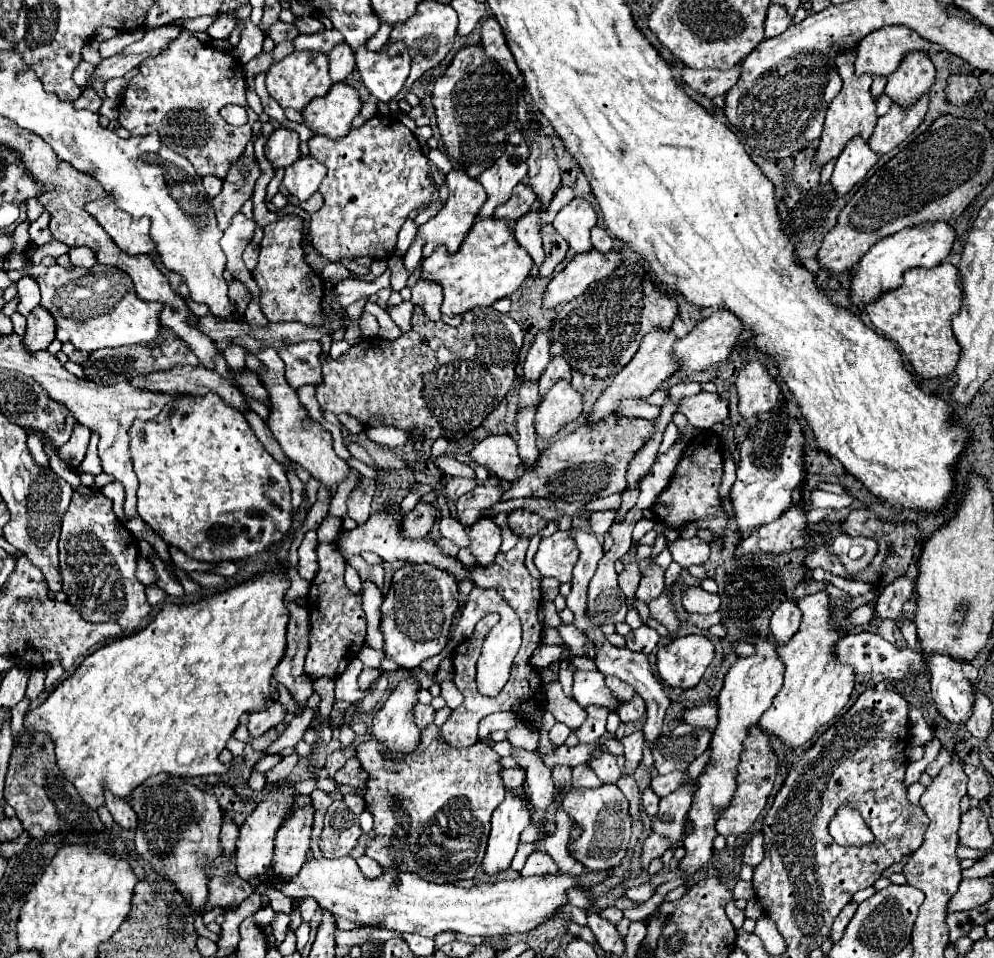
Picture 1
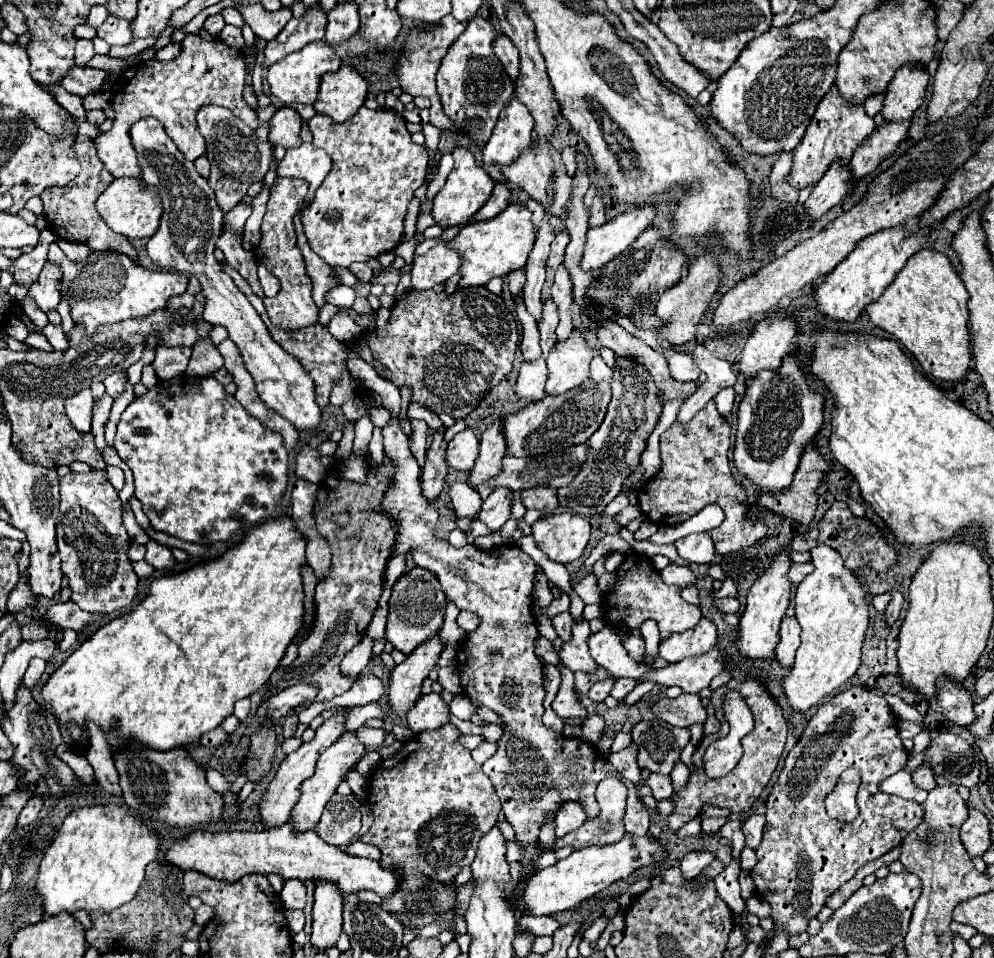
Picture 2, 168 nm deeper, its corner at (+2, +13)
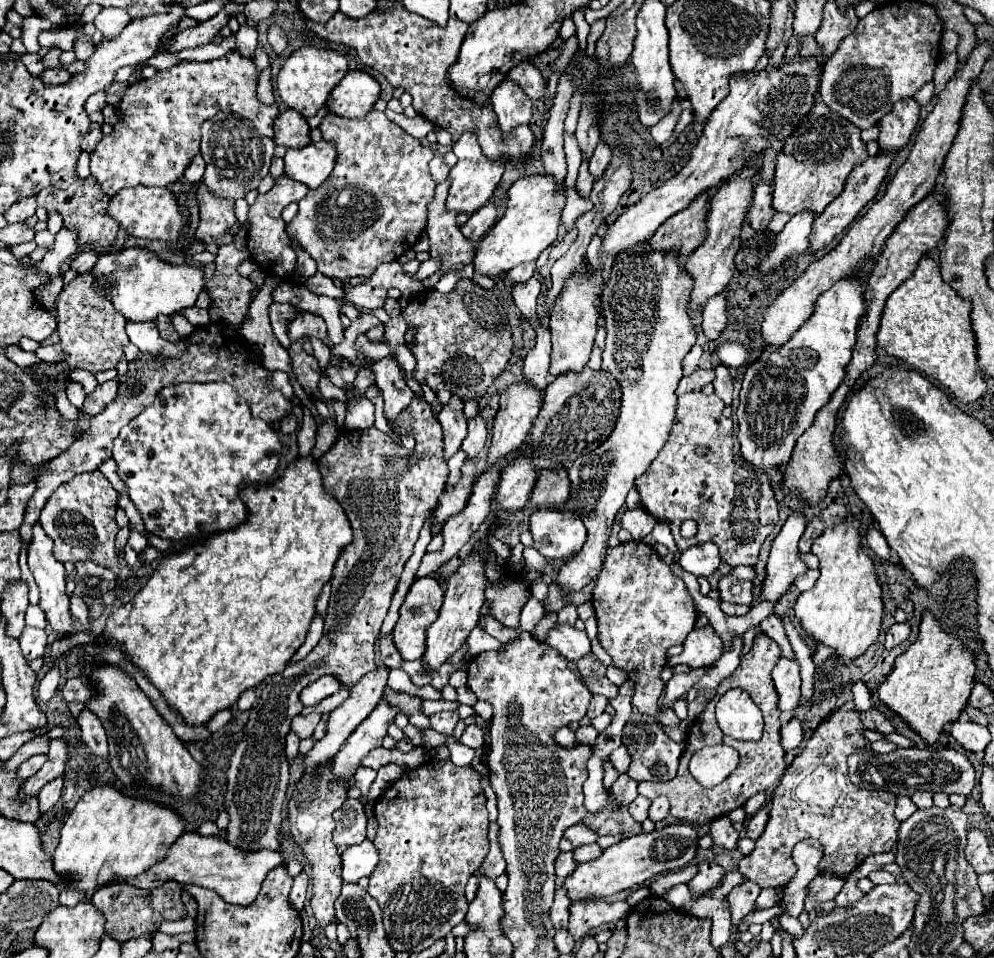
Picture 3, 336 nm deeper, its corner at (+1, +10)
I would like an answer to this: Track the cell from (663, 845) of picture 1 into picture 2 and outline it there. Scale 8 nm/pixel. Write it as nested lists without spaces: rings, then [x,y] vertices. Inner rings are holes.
[[[731,680],[729,684],[725,684],[723,688],[715,690],[711,700],[713,704],[723,704],[723,698],[727,692],[731,690],[737,690],[741,692],[743,700],[749,704],[749,710],[753,712],[753,720],[755,720],[755,726],[753,726],[753,732],[745,734],[741,738],[741,746],[743,746],[743,756],[741,760],[737,762],[737,766],[729,772],[729,776],[721,776],[721,778],[709,778],[705,774],[705,768],[703,768],[703,754],[707,750],[707,746],[713,742],[713,738],[717,736],[727,736],[729,732],[729,724],[725,720],[725,712],[723,708],[715,708],[715,716],[717,720],[721,722],[721,730],[713,736],[705,736],[701,740],[701,744],[697,746],[695,752],[697,754],[697,770],[695,774],[689,776],[689,784],[683,792],[675,794],[673,800],[675,800],[675,812],[669,816],[669,828],[671,830],[677,830],[681,828],[683,824],[687,824],[687,820],[691,820],[693,816],[699,814],[701,806],[703,804],[713,804],[713,806],[719,806],[719,808],[727,808],[731,814],[737,814],[737,812],[749,812],[751,806],[755,804],[755,800],[759,798],[759,794],[763,792],[763,788],[767,786],[771,774],[775,772],[777,768],[777,762],[783,754],[783,746],[785,746],[785,738],[787,738],[787,724],[785,724],[785,718],[783,718],[783,712],[781,708],[771,700],[771,696],[765,692],[765,688],[757,682],[757,680]]]

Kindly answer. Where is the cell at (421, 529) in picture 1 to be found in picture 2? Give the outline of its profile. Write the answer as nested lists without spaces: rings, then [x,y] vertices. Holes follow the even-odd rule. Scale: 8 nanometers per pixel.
[[[443,432],[433,436],[433,444],[427,450],[427,460],[421,472],[421,492],[425,500],[435,502],[443,490],[445,484],[445,474],[447,474],[447,464],[445,464],[445,448],[447,444],[443,442]]]

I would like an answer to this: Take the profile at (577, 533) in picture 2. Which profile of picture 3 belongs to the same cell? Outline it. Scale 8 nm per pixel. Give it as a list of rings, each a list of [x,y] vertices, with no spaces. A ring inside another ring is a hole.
[[[538,509],[530,517],[536,549],[550,559],[570,559],[586,541],[586,527],[572,511]]]

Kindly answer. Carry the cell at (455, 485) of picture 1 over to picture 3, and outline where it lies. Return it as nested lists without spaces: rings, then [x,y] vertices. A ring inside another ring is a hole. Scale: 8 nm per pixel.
[[[482,415],[468,419],[468,435],[462,443],[462,449],[466,451],[468,459],[474,459],[478,455],[478,451],[486,445],[486,437],[488,437],[488,429],[486,429],[486,421],[482,419]]]

